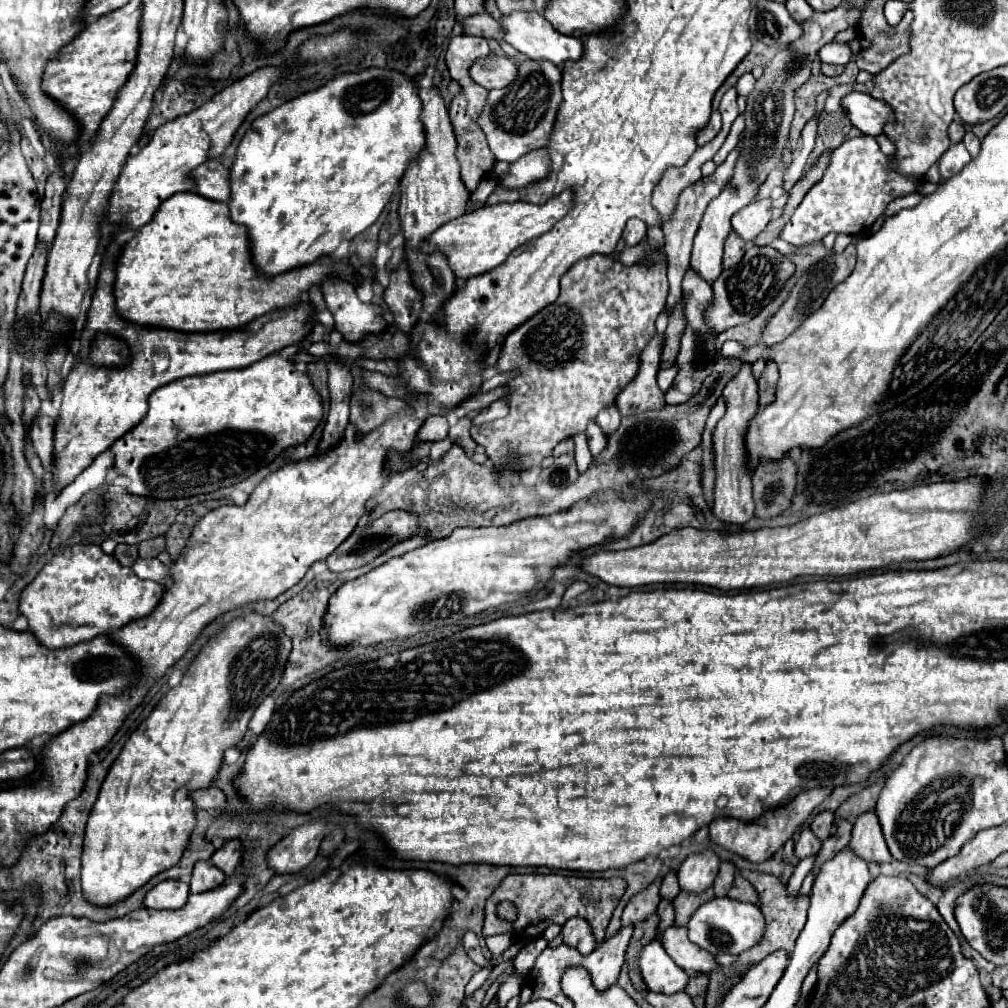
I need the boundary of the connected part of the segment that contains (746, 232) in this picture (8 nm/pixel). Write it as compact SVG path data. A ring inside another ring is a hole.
M755 200L749 206L745 206L743 210L739 210L733 218L731 218L731 226L733 230L743 238L743 240L753 240L759 232L763 232L763 228L771 222L771 200Z

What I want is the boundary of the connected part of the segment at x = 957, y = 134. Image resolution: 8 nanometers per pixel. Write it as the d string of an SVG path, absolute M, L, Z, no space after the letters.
M953 120L953 122L949 124L949 138L951 138L951 144L961 142L963 136L965 136L965 126L963 126L963 122Z

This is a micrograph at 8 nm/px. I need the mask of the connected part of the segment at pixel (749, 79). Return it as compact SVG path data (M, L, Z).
M747 72L747 74L743 74L743 76L737 80L735 90L737 90L739 96L747 96L747 94L753 90L753 86L755 86L755 78L753 78L751 72Z

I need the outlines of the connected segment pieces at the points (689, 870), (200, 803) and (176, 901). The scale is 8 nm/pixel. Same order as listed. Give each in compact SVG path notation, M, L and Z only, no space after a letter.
M713 850L687 856L677 872L681 890L703 892L705 888L709 888L719 872L719 864L721 860Z
M217 786L195 790L189 796L195 802L195 806L203 808L203 810L217 810L217 808L221 808L225 804L225 794Z
M165 880L153 886L145 898L143 906L153 910L177 910L183 908L189 896L189 886L181 880Z

